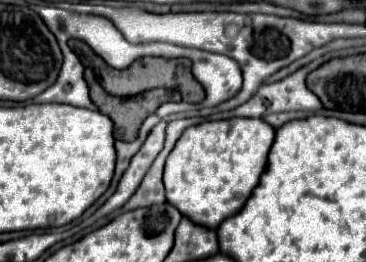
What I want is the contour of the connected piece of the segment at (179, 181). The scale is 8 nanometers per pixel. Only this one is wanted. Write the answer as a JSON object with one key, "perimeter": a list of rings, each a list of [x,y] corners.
{"perimeter":[[[236,117],[226,121],[204,121],[196,127],[188,127],[166,159],[166,201],[192,223],[216,229],[224,219],[236,215],[250,199],[266,169],[272,141],[274,129],[264,121]]]}

